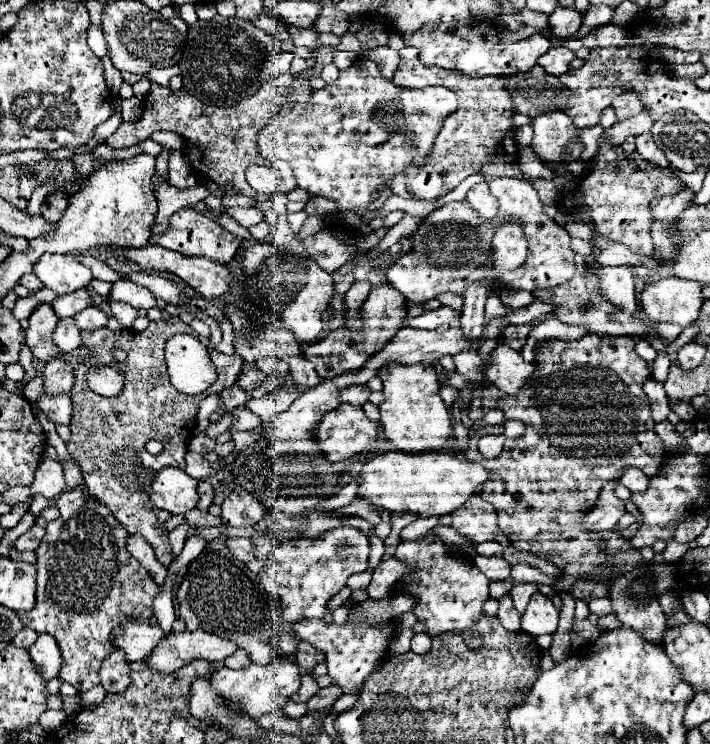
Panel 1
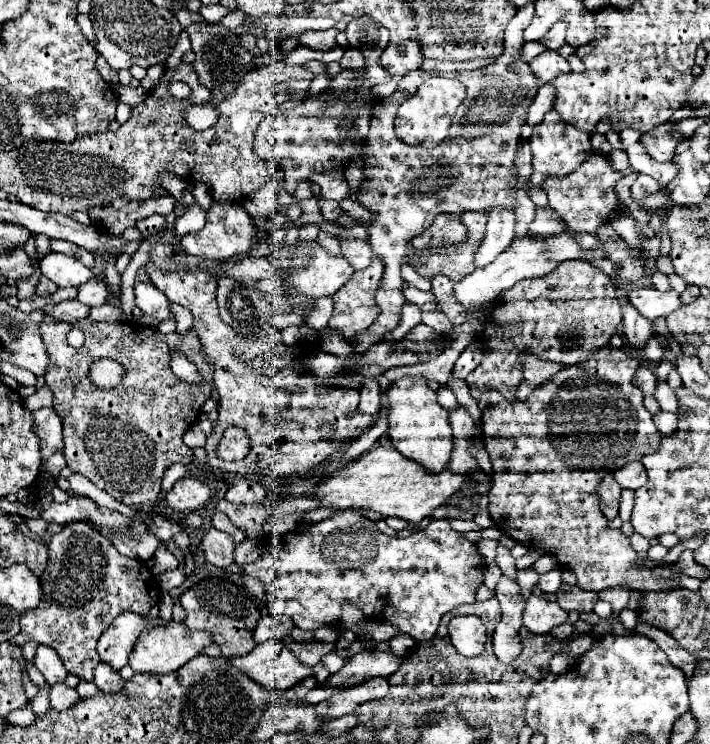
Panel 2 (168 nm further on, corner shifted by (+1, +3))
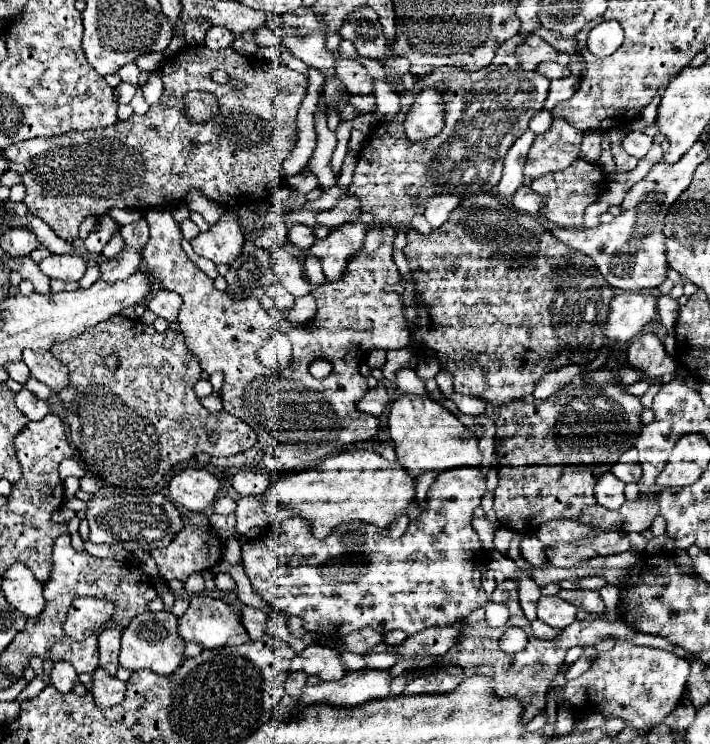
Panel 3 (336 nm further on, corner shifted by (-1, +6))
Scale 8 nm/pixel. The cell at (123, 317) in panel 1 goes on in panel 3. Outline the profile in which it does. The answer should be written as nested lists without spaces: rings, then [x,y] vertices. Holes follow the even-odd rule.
[[[117,233],[117,235],[105,245],[103,257],[105,257],[105,259],[115,259],[115,257],[121,253],[121,249],[123,249],[123,239],[121,239],[121,235]]]

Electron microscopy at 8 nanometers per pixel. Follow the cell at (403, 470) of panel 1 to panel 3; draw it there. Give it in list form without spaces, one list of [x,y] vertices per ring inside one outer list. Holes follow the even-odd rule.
[[[369,449],[345,451],[305,471],[279,477],[263,493],[263,501],[267,513],[275,513],[279,507],[297,511],[301,519],[311,523],[315,537],[327,537],[337,525],[357,519],[377,527],[389,527],[397,515],[417,505],[415,479],[399,463],[389,463]]]

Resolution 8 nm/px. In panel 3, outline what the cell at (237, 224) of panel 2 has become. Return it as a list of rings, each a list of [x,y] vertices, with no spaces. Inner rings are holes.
[[[223,211],[215,225],[207,233],[199,233],[191,239],[197,255],[211,259],[213,263],[231,265],[243,247],[243,231],[235,211]]]

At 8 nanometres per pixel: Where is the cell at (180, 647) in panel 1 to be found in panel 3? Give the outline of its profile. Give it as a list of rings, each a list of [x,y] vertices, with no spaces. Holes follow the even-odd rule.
[[[145,611],[143,615],[137,615],[135,621],[131,621],[123,629],[119,665],[129,671],[149,669],[159,675],[173,673],[183,663],[183,653],[185,653],[183,637],[179,637],[179,633],[177,633],[177,623],[179,623],[179,619],[173,613],[163,613],[163,623],[161,623],[161,613]]]

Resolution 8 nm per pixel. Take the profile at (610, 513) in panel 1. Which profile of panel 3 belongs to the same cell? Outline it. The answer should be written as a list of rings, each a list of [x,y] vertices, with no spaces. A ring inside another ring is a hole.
[[[607,471],[597,487],[595,487],[595,497],[597,497],[597,503],[603,505],[605,509],[619,509],[623,503],[625,503],[625,495],[623,495],[623,489],[625,489],[625,483],[619,481],[611,471]]]

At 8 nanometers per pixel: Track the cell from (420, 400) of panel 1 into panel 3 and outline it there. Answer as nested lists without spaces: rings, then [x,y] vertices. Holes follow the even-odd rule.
[[[405,395],[403,399],[393,401],[389,411],[389,431],[399,463],[413,477],[419,477],[425,471],[443,473],[447,469],[465,465],[481,467],[483,457],[477,449],[475,435],[471,435],[459,423],[459,419],[451,411],[447,411],[439,401],[433,401],[429,397]]]

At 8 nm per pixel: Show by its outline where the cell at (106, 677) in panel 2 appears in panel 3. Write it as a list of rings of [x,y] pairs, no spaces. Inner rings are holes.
[[[97,669],[93,673],[93,697],[99,707],[113,707],[125,697],[125,683],[117,677],[111,677],[107,671]]]

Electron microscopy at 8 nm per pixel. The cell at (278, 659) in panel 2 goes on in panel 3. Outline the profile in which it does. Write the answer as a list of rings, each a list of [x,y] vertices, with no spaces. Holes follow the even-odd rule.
[[[307,645],[301,655],[295,655],[291,659],[291,671],[317,675],[323,681],[335,681],[345,675],[345,667],[339,661],[339,653],[321,645]]]

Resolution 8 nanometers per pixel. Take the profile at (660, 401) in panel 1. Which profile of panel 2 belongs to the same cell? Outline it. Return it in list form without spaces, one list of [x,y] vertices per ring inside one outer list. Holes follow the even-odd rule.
[[[639,368],[639,370],[635,372],[635,376],[633,376],[631,382],[633,382],[641,392],[645,392],[645,394],[653,394],[655,388],[657,388],[657,378],[655,378],[655,374],[653,374],[649,368]]]

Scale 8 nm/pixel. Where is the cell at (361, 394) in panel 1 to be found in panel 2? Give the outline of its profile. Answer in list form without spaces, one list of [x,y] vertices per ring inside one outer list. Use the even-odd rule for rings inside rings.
[[[369,378],[367,384],[361,388],[361,402],[357,406],[359,412],[375,416],[379,412],[379,400],[381,400],[381,390],[375,378]]]

